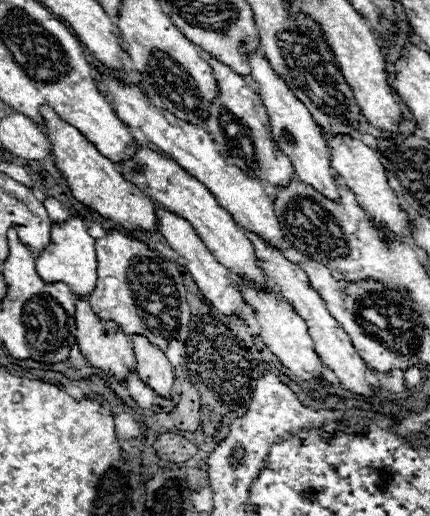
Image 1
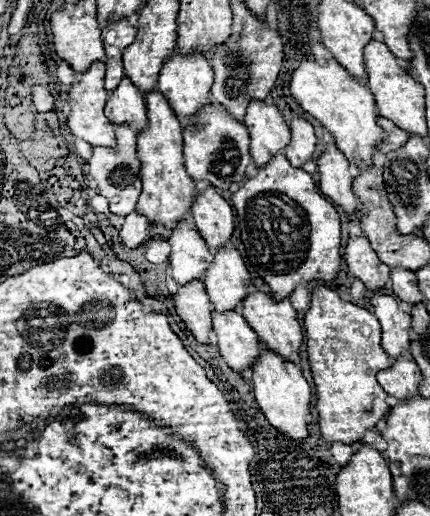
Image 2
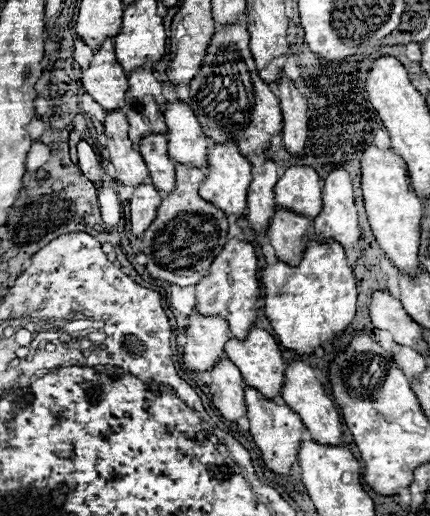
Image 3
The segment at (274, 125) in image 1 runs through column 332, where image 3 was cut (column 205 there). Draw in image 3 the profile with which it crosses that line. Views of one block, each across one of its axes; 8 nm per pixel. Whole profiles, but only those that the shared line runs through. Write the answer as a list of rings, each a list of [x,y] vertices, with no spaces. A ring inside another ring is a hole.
[[[234,142],[226,144],[212,144],[208,150],[208,160],[210,166],[204,172],[206,178],[200,186],[200,196],[220,208],[228,218],[242,218],[246,210],[246,196],[248,196],[248,186],[252,182],[252,164],[238,152],[238,146]]]

